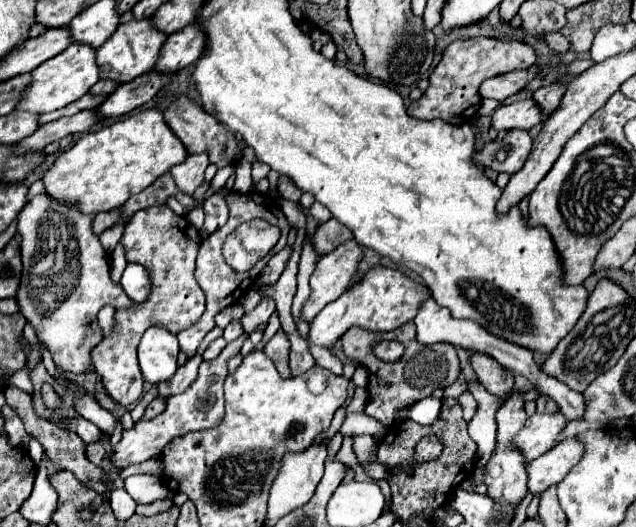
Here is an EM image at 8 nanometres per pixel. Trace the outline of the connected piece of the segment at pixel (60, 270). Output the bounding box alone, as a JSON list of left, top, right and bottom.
[16,194,136,374]

